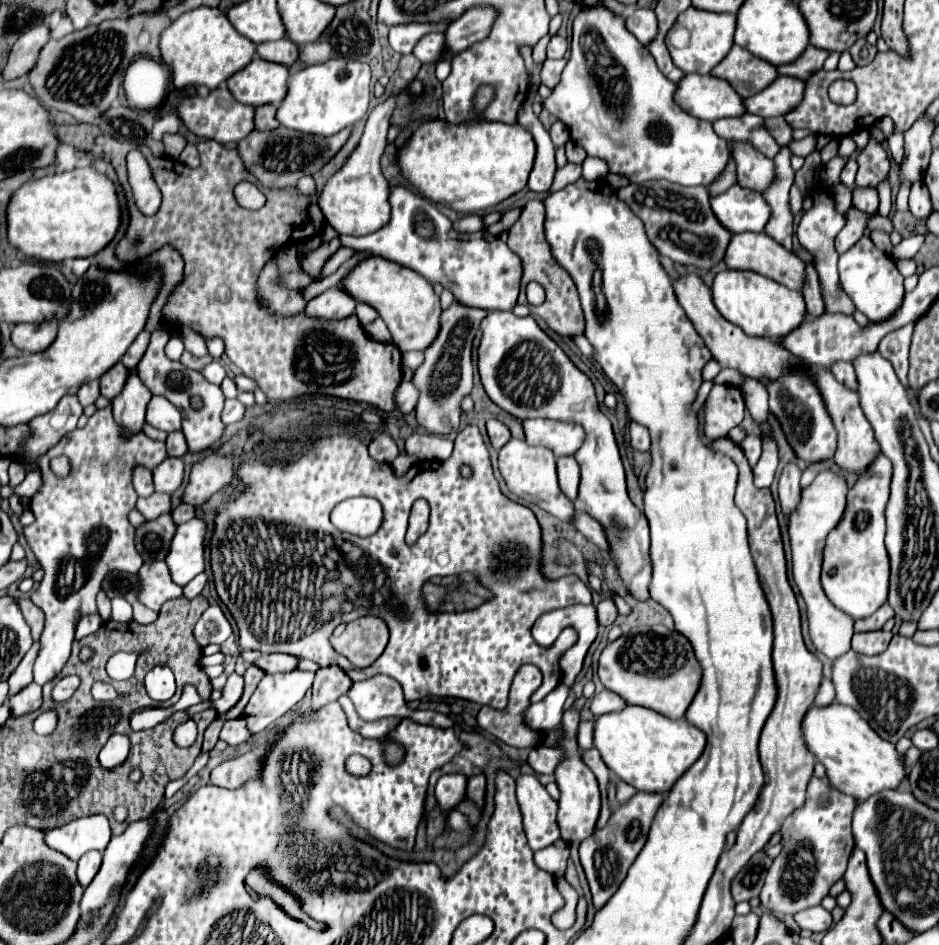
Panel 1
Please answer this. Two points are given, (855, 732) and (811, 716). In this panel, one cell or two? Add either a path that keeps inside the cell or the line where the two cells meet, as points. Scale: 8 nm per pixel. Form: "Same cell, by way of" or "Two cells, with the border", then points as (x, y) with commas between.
Same cell, by way of (833, 719)

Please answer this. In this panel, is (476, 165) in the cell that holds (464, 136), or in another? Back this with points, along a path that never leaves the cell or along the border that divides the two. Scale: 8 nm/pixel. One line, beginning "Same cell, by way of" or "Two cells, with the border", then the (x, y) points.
Same cell, by way of (465, 155)

